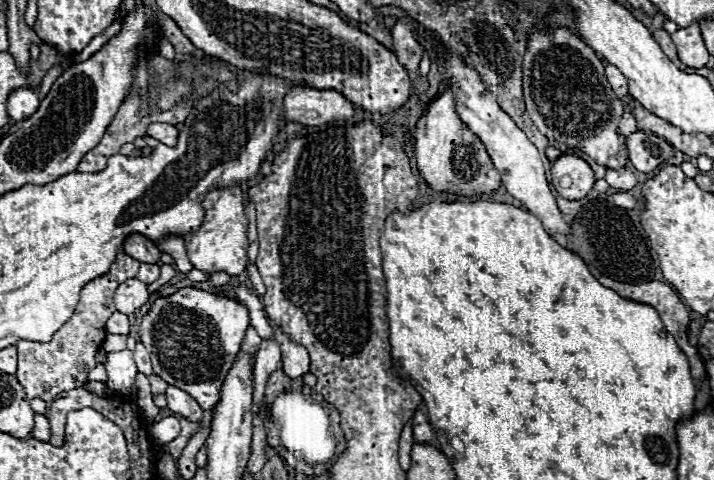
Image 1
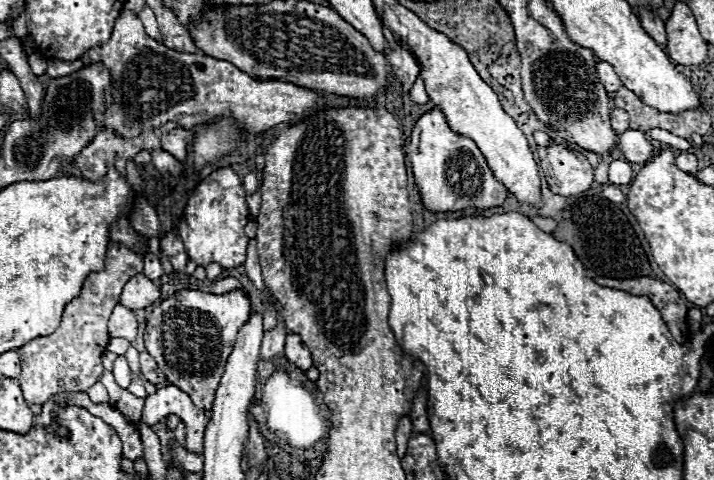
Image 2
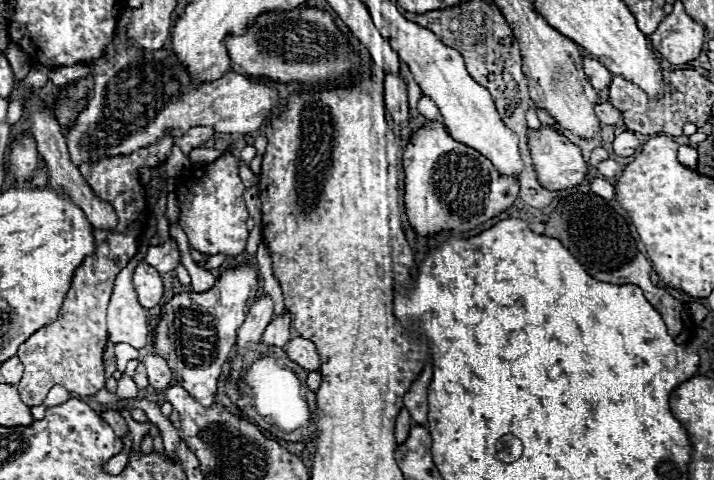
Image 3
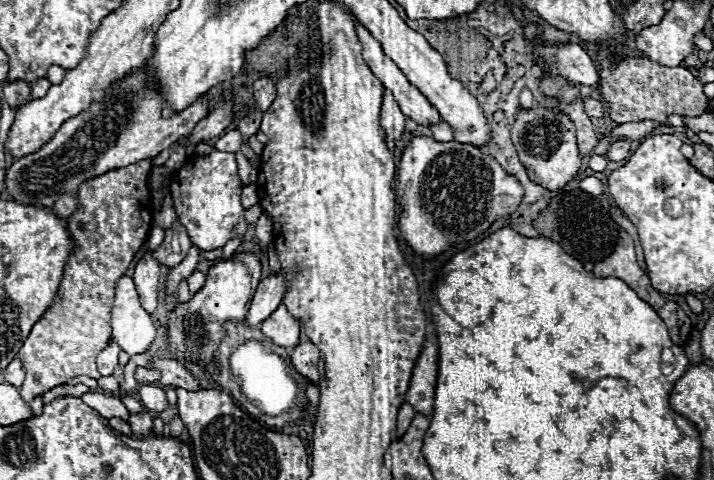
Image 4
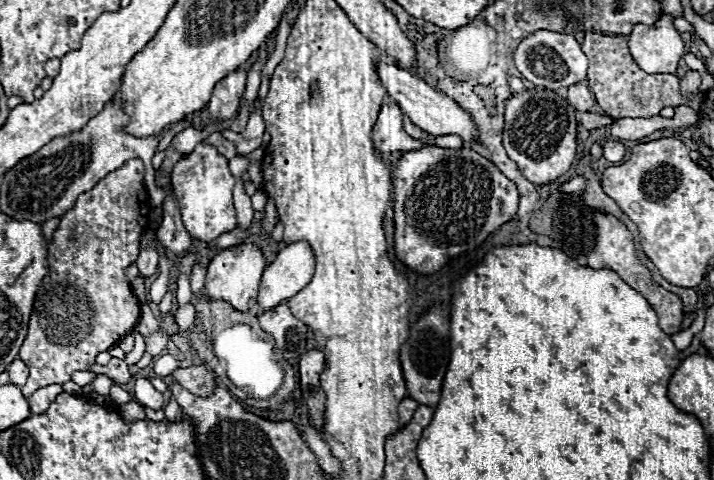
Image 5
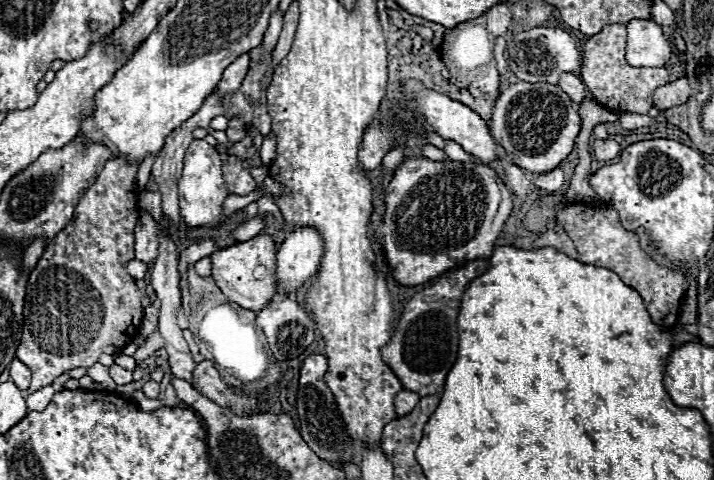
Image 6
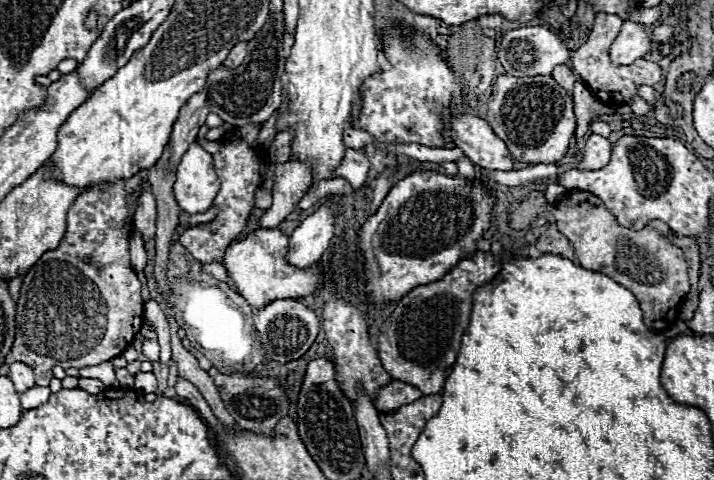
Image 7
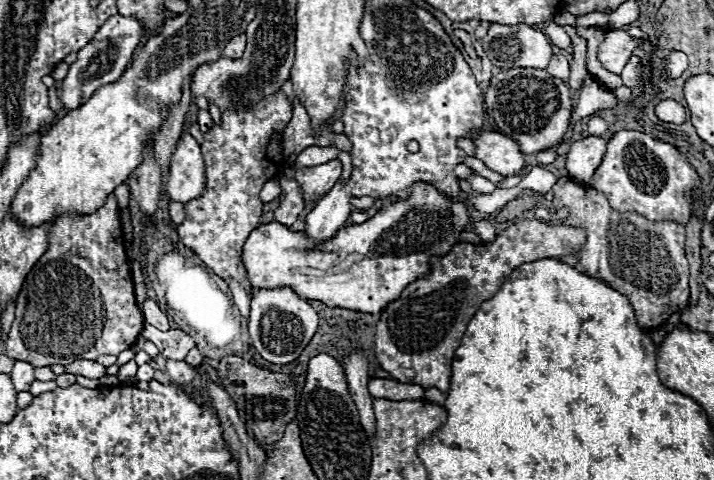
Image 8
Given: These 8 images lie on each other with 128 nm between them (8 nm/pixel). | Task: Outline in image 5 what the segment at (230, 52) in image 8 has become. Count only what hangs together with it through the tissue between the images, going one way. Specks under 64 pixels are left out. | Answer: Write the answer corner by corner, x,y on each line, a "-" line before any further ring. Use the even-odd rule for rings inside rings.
234,70
228,72
214,88
214,94
208,102
210,110
210,120
214,122
226,122
230,120
240,106
240,98
244,92
246,84
246,72
244,70

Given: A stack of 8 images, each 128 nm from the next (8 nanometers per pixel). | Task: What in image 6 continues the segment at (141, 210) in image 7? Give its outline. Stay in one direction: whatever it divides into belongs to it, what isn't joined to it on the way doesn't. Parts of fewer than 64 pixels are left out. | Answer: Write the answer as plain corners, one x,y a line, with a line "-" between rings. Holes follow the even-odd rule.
140,212
136,224
136,258
152,264
158,254
158,238
156,238
156,222
148,212

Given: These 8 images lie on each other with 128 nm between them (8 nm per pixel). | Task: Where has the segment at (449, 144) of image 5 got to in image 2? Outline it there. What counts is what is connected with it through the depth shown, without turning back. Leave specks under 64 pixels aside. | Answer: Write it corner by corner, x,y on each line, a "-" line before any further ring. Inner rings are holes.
418,78
418,82
412,86
412,90
410,90
410,98
412,98
412,102
416,102
416,104
420,104
420,106
428,104
428,102
426,102
426,90
424,90
424,82
422,82
422,78

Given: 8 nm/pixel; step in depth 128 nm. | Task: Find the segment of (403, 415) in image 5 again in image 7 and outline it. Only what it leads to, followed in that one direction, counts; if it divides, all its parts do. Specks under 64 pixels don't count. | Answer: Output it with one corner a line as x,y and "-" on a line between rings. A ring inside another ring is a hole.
390,382
382,388
378,388
378,394
376,394
376,400
374,400
374,406
380,410
380,412
390,412
390,410
396,410
400,406
406,406
406,404
412,404
414,400
422,398
424,394
410,386
410,384
404,384
404,382

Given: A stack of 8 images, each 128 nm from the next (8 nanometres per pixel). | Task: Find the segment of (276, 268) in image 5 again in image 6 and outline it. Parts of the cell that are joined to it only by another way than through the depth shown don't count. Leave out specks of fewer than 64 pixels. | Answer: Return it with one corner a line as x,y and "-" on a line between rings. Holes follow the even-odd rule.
312,226
296,228
278,248
278,284
280,294
294,294
312,274
316,274
324,254
324,240

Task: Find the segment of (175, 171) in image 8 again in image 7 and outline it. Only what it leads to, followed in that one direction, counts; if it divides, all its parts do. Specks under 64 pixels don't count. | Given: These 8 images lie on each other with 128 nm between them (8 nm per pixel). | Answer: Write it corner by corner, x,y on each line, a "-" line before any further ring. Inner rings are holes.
194,142
176,168
176,202
188,214
206,212
214,202
218,186
220,184
212,166
212,156

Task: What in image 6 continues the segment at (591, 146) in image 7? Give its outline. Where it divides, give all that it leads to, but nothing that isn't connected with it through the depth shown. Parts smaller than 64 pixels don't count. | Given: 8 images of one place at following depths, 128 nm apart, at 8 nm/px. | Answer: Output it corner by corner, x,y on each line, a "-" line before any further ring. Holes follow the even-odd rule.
594,140
596,160
612,160
620,154
620,144
616,140

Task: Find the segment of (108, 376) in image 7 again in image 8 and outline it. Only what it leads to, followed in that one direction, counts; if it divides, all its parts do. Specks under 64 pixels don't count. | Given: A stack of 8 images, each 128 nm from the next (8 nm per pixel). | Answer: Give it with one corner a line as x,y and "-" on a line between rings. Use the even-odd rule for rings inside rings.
74,360
72,364
66,364
64,370
68,374
74,374
74,376
86,376
86,378
102,378
106,376
106,368
94,360

